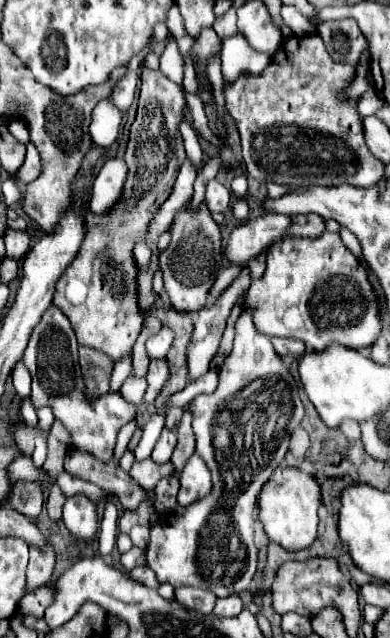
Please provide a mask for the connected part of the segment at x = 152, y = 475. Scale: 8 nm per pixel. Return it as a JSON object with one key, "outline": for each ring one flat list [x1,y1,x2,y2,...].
{"outline":[[151,458,143,460,143,462,133,462,129,474,135,478,135,482,139,482,143,488,155,488,155,484,165,476,175,474,175,466,173,462,167,464,155,464]]}

